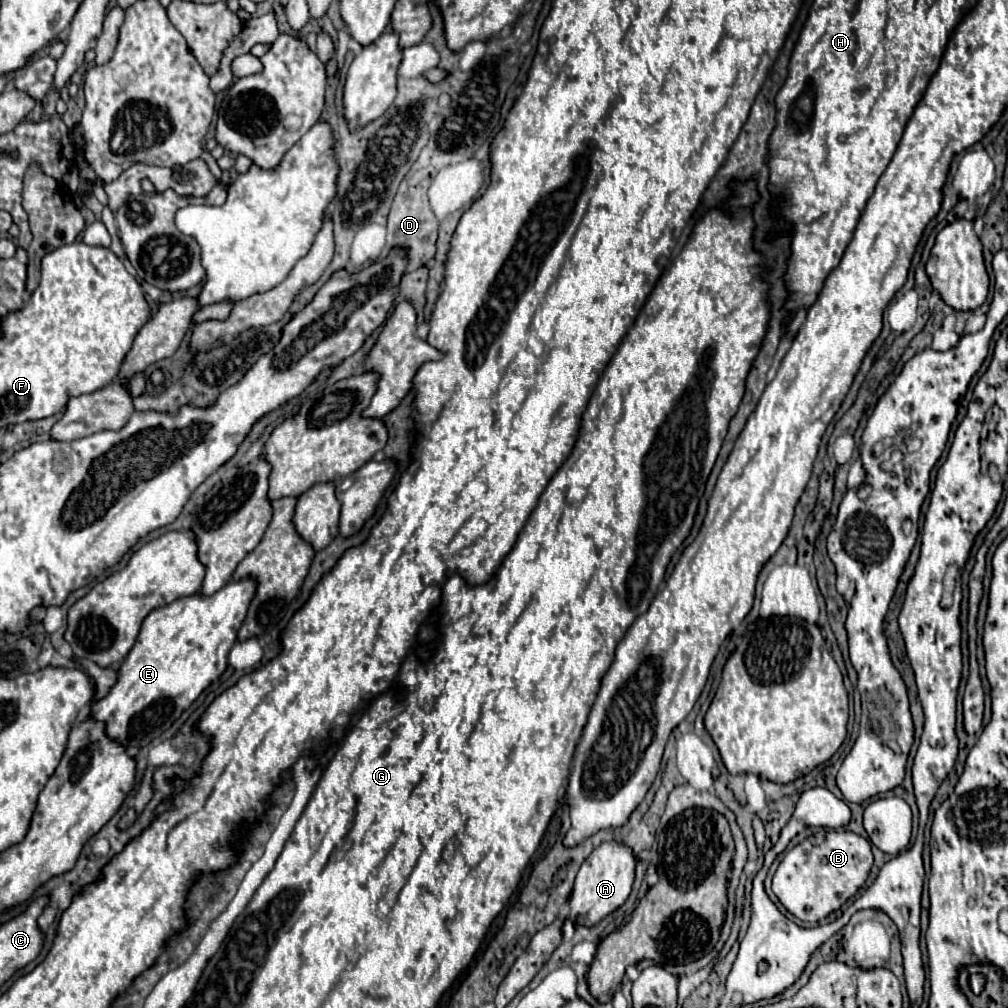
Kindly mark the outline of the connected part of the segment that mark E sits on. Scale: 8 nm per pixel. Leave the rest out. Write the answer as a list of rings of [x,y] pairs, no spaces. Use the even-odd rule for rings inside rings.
[[[245,576],[241,580],[227,582],[221,590],[211,596],[201,592],[193,596],[177,598],[175,602],[155,608],[141,626],[139,638],[125,662],[119,668],[119,680],[111,688],[111,692],[97,702],[91,702],[91,714],[95,720],[103,720],[107,724],[107,734],[117,742],[129,748],[129,754],[137,754],[143,746],[147,746],[153,738],[161,736],[181,714],[199,698],[199,694],[221,678],[227,670],[227,654],[231,646],[237,642],[237,632],[247,616],[249,604],[257,592],[257,580],[253,576]]]

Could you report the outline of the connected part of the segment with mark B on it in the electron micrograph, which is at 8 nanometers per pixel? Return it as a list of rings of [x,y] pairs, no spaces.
[[[825,830],[797,844],[781,860],[773,874],[773,892],[779,902],[803,922],[819,922],[837,912],[865,884],[873,866],[873,852],[867,838],[847,830]]]

